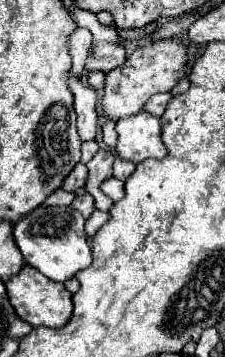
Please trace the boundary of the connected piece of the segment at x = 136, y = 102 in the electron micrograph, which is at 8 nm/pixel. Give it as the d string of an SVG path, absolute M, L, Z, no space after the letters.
M165 38L165 40L157 40L157 42L151 42L151 44L139 46L125 60L123 66L119 66L119 68L115 68L113 72L107 74L105 96L101 100L101 108L103 108L105 116L121 120L125 116L139 114L141 108L145 106L145 102L153 94L171 92L173 86L177 86L177 82L183 76L187 76L185 64L187 64L187 46L181 40Z

